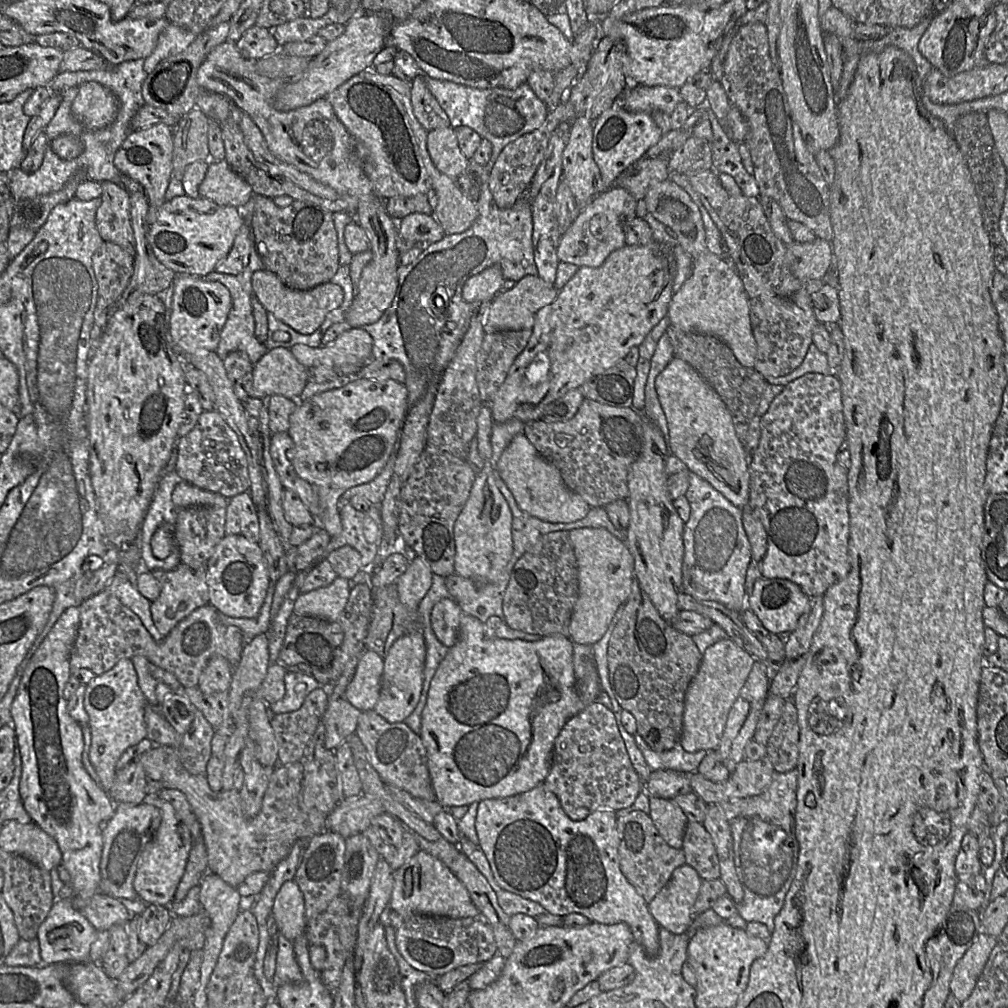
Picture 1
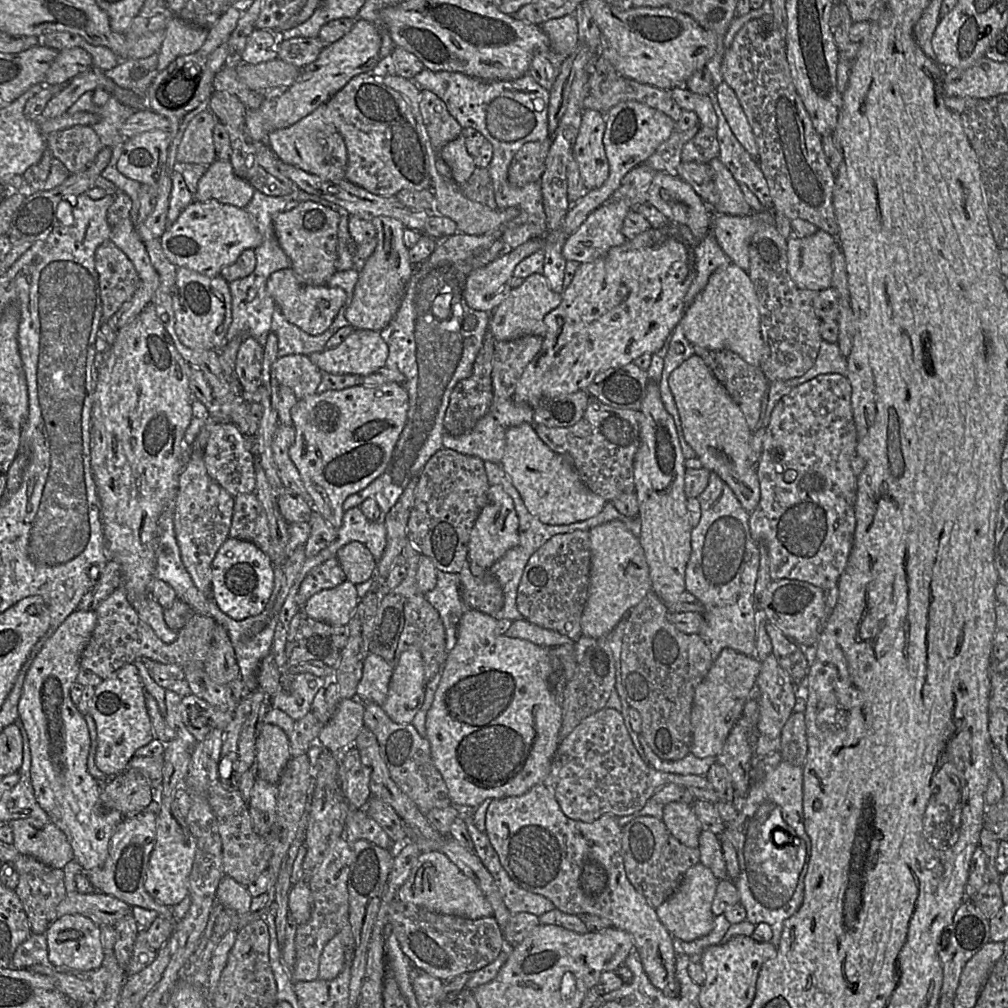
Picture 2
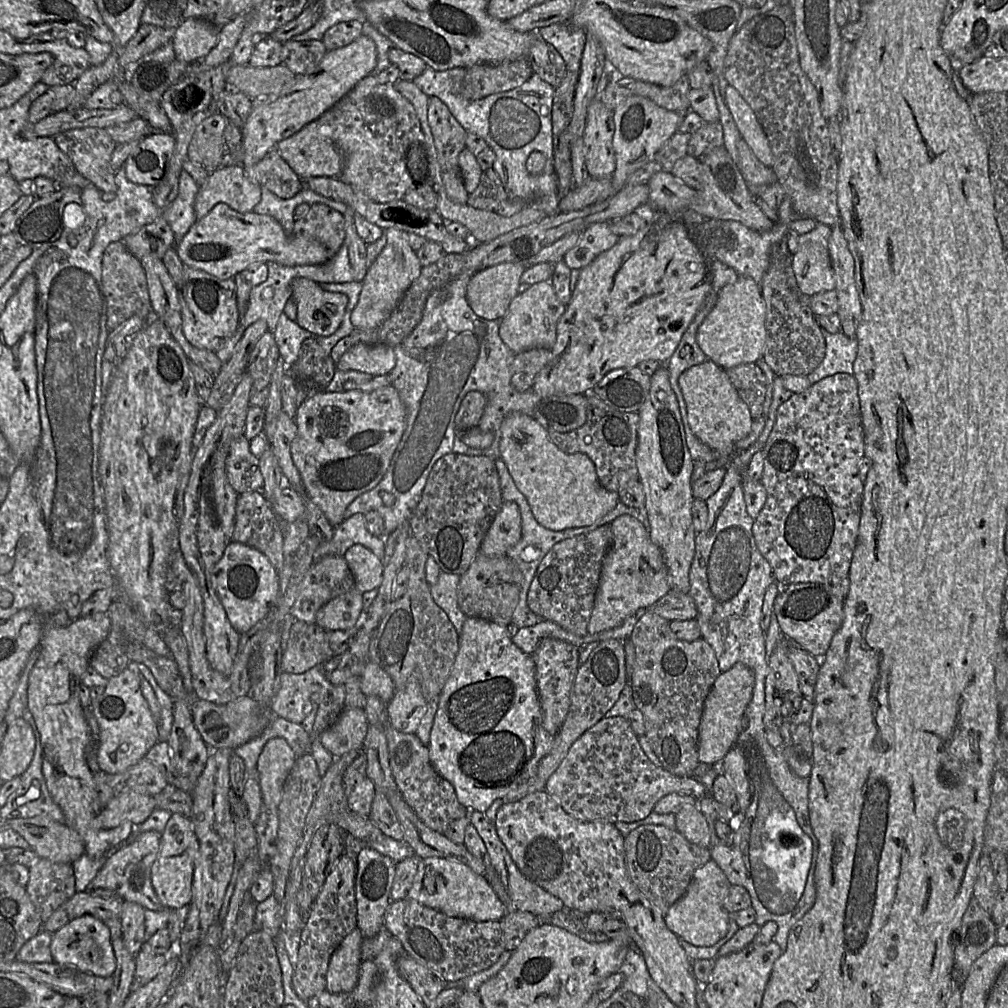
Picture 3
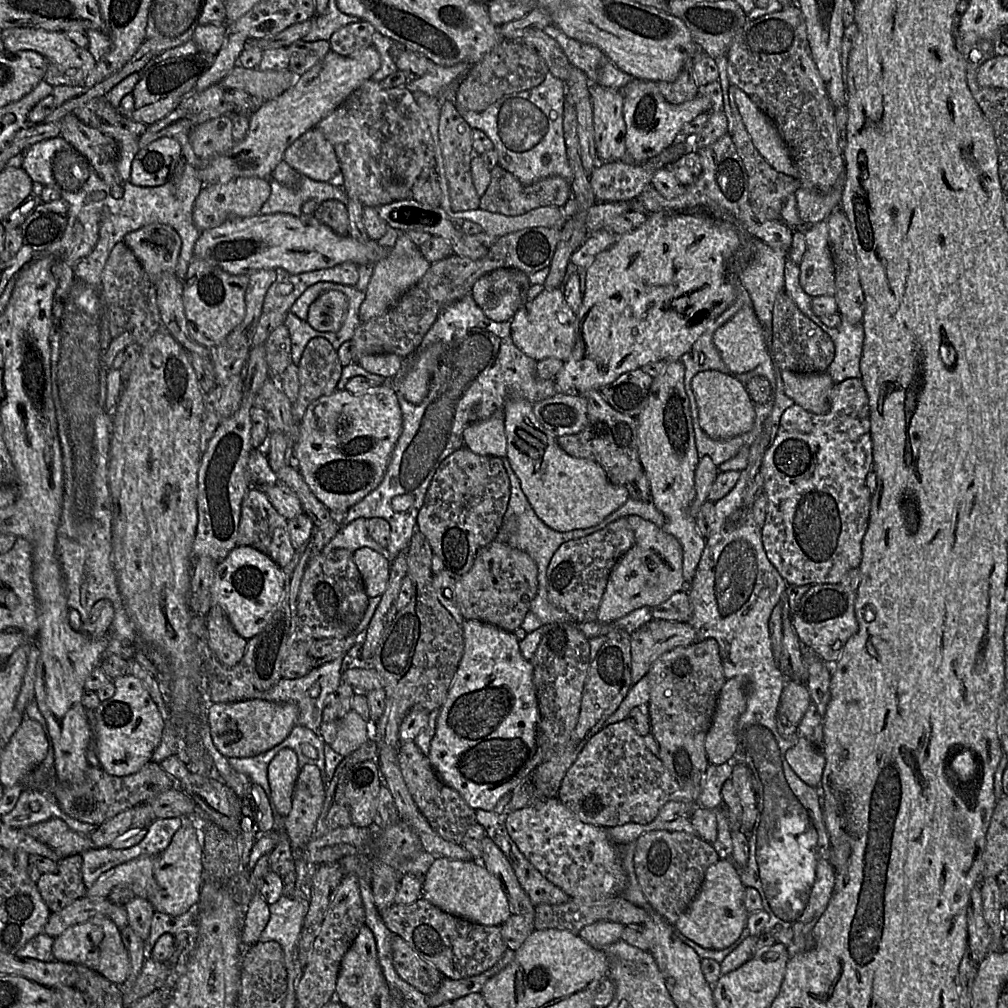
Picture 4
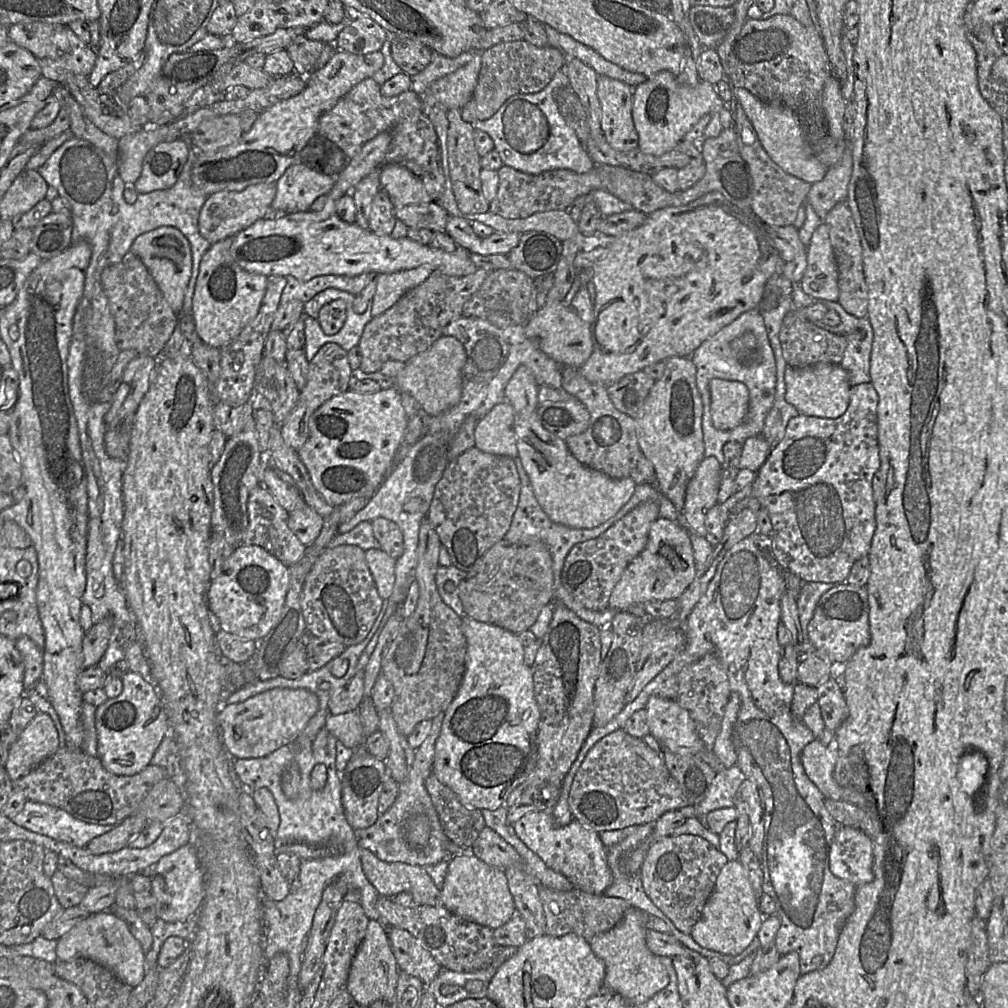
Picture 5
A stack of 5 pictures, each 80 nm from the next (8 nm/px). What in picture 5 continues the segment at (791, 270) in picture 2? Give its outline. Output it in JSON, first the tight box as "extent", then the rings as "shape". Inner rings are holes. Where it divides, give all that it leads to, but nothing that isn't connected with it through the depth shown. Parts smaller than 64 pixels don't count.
{"extent":[799,222,838,302],"shape":[[[825,222],[813,232],[806,258],[807,267],[799,283],[801,289],[814,299],[838,302],[838,268]]]}

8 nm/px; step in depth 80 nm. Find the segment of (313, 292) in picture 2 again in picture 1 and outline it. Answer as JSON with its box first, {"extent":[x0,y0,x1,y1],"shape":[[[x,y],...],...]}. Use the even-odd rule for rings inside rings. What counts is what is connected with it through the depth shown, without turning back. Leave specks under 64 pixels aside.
{"extent":[251,270,344,335],"shape":[[[260,270],[253,273],[251,282],[254,296],[265,310],[304,335],[310,335],[317,331],[328,314],[337,309],[344,298],[343,289],[331,281],[310,290],[294,290],[287,287],[273,272]]]}

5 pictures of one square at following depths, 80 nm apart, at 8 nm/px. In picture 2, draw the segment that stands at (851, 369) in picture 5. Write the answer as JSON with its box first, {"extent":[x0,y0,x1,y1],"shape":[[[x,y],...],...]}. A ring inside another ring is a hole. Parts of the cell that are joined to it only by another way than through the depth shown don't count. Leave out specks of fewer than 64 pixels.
{"extent":[785,341,847,387],"shape":[[[821,341],[819,354],[814,365],[802,376],[785,380],[787,386],[795,387],[807,382],[821,374],[842,374],[847,373],[847,357],[840,352],[837,343]]]}

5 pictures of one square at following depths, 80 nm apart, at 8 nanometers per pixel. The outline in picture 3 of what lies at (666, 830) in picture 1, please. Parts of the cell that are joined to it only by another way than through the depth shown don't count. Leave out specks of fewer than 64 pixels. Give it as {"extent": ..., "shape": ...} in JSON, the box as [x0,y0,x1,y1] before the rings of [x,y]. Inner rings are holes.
{"extent":[675,806,711,848],"shape":[[[698,806],[685,807],[675,814],[675,830],[690,843],[711,848],[709,821]]]}

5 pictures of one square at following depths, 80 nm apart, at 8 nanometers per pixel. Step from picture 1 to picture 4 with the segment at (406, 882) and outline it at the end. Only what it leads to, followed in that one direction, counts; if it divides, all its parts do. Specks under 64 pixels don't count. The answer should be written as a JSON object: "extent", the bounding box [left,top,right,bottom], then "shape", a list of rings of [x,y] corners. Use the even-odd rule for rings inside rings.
{"extent":[421,858,512,926],"shape":[[[436,858],[422,878],[421,897],[449,914],[487,926],[501,926],[512,914],[499,878],[475,860]]]}

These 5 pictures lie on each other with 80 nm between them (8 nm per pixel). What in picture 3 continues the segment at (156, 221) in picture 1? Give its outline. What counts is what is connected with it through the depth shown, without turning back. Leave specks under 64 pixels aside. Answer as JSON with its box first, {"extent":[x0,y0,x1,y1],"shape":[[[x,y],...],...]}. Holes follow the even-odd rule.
{"extent":[173,203,334,279],"shape":[[[218,203],[173,247],[184,265],[205,271],[221,279],[231,279],[256,263],[275,262],[283,266],[326,264],[334,255],[319,241],[286,233],[280,223],[268,215],[240,213],[224,203]]]}

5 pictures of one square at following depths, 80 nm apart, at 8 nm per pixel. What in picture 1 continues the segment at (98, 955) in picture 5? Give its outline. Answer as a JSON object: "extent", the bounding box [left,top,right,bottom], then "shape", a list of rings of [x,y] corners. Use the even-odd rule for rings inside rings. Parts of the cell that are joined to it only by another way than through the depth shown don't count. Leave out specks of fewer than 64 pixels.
{"extent":[37,897,97,963],"shape":[[[57,897],[47,918],[40,925],[37,939],[40,955],[44,963],[82,963],[87,962],[91,945],[97,938],[97,929],[72,905],[70,899]]]}

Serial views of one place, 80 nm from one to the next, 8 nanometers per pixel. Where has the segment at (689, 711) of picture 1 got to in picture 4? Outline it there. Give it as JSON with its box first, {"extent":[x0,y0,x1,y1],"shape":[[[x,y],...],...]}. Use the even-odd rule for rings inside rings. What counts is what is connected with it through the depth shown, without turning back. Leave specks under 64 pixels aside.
{"extent":[705,675,750,764],"shape":[[[741,675],[726,680],[722,687],[705,739],[710,764],[732,763],[737,750],[737,723],[746,710],[749,689],[750,680]]]}

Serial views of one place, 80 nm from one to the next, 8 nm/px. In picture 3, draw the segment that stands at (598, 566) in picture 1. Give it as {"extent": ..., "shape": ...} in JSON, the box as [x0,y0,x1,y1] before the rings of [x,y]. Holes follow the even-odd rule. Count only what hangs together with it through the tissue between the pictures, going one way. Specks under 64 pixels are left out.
{"extent":[587,515,672,633],"shape":[[[621,515],[610,523],[613,543],[605,555],[587,633],[612,629],[640,608],[650,608],[672,588],[661,550],[652,542],[648,529],[636,518]]]}

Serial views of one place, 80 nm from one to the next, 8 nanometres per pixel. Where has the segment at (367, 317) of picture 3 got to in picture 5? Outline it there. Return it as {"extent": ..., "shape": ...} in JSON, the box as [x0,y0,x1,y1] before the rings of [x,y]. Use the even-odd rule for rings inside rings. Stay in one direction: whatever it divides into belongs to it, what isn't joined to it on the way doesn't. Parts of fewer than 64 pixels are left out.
{"extent":[371,265,431,317],"shape":[[[428,265],[389,274],[376,274],[376,291],[373,296],[371,315],[377,317],[389,310],[408,291],[423,283],[431,274]]]}

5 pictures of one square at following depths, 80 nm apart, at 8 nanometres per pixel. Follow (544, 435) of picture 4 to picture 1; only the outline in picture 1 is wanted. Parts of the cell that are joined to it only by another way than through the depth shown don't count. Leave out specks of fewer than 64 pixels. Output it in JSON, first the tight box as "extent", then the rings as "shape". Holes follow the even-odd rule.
{"extent":[497,433,591,523],"shape":[[[524,433],[513,438],[497,469],[518,506],[533,517],[552,523],[571,523],[584,518],[591,509],[579,494],[565,485],[559,469],[540,455]]]}

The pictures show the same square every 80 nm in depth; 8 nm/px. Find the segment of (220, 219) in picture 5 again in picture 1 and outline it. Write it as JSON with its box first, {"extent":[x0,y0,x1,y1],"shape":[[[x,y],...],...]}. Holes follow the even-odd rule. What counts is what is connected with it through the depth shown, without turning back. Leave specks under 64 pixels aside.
{"extent":[199,160,253,209],"shape":[[[225,160],[208,161],[206,175],[199,185],[199,197],[242,209],[253,195],[252,187]]]}

